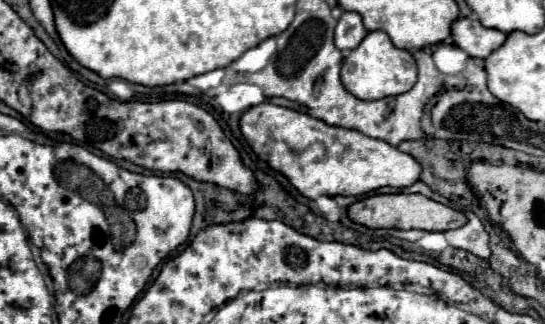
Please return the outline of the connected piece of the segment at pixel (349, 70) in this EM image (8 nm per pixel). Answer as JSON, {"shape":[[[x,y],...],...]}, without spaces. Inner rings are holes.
{"shape":[[[368,32],[360,46],[346,56],[340,78],[352,96],[360,100],[380,100],[404,94],[416,84],[416,62],[408,50],[396,48],[384,32]]]}

